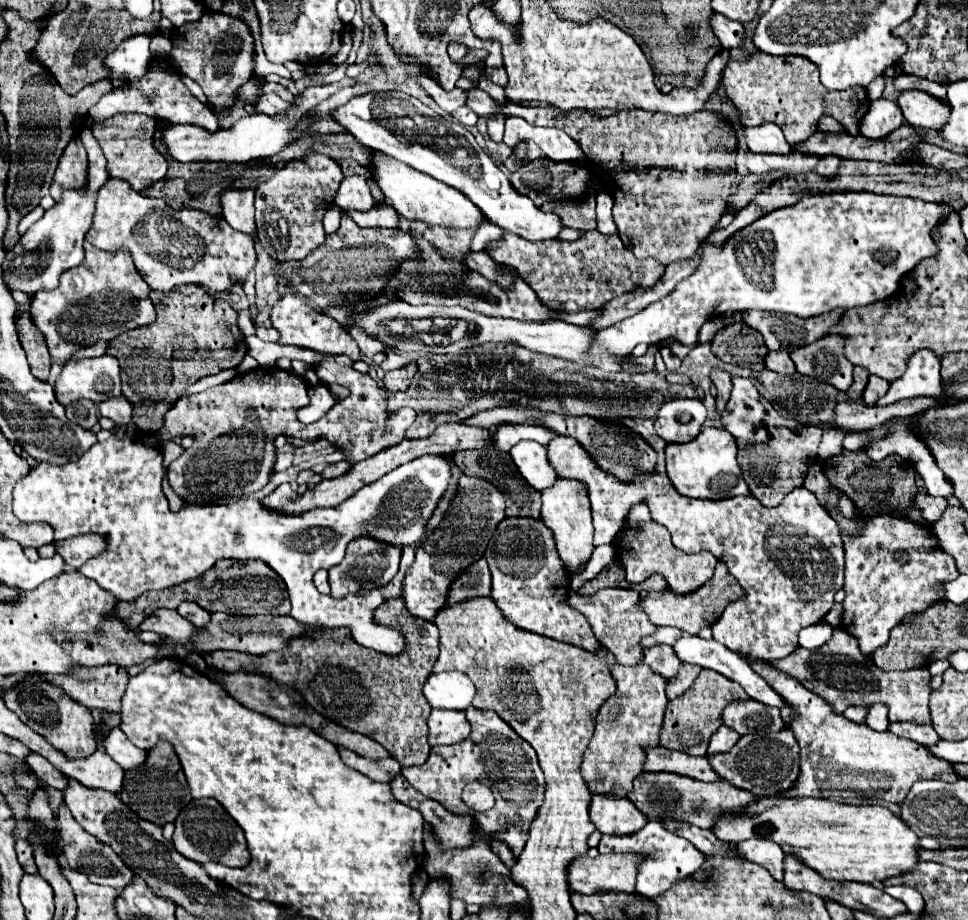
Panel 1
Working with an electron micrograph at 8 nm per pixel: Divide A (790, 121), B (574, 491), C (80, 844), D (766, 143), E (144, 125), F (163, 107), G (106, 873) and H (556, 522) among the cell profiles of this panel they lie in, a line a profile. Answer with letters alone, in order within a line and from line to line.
A
B H
C G
D
E
F

